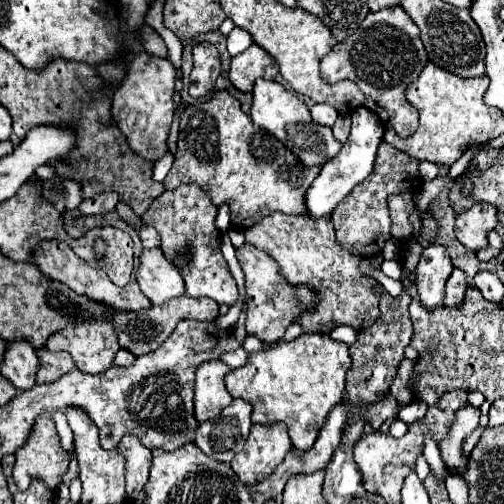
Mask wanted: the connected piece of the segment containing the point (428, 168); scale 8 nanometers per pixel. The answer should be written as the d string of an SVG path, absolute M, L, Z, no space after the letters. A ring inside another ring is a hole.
M420 162L419 165L419 176L423 182L428 182L433 180L439 173L439 168L437 164L431 162Z

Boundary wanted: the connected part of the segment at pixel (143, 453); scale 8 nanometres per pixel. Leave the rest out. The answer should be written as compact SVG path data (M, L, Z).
M133 434L123 436L117 450L127 458L125 478L127 478L127 502L135 502L141 488L149 478L151 466L151 450L141 444L141 440Z

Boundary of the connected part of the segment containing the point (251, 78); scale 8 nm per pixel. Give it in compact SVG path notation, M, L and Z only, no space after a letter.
M257 44L237 54L231 60L231 70L229 70L233 86L241 92L251 92L257 78L275 78L277 74L279 74L277 62Z

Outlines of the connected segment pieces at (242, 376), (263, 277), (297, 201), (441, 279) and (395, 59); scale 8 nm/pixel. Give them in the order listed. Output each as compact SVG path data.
M301 334L291 342L279 342L277 346L271 346L267 350L251 352L247 358L247 364L243 368L235 368L235 370L227 372L225 386L233 398L243 398L243 400L251 402L253 424L283 422L283 424L287 424L293 446L297 450L309 450L315 444L317 434L319 434L331 406L335 406L337 402L343 400L345 374L347 374L349 366L351 366L351 356L349 356L347 344L335 342L327 334Z
M243 244L241 248L237 248L237 260L243 268L245 274L245 288L247 288L247 334L257 336L259 340L267 342L267 344L275 344L283 338L283 334L287 332L287 328L297 322L297 318L303 312L309 312L311 308L315 308L315 304L319 302L319 294L303 284L291 284L281 272L279 272L279 264L275 264L275 260L271 260L271 256L267 256L265 252L257 250L251 244Z
M215 90L209 100L185 108L185 112L179 118L177 146L179 150L173 168L163 180L165 190L175 190L181 184L197 184L209 194L213 204L231 204L231 224L241 230L249 228L251 224L257 224L259 220L263 220L263 216L269 216L277 210L283 214L305 214L305 192L321 170L305 168L303 164L299 164L299 160L295 160L295 156L287 152L287 148L267 130L257 132L253 120L241 110L239 100L227 90Z
M431 244L423 250L423 256L415 270L415 288L419 302L425 310L443 306L445 282L453 272L449 252L441 244Z
M391 6L379 12L369 12L357 32L335 44L335 48L323 56L319 72L321 78L331 84L345 78L353 80L365 94L371 112L375 112L387 128L393 128L401 138L407 138L417 130L419 114L405 100L403 92L417 80L425 64L427 52L419 38L419 28L401 6Z

